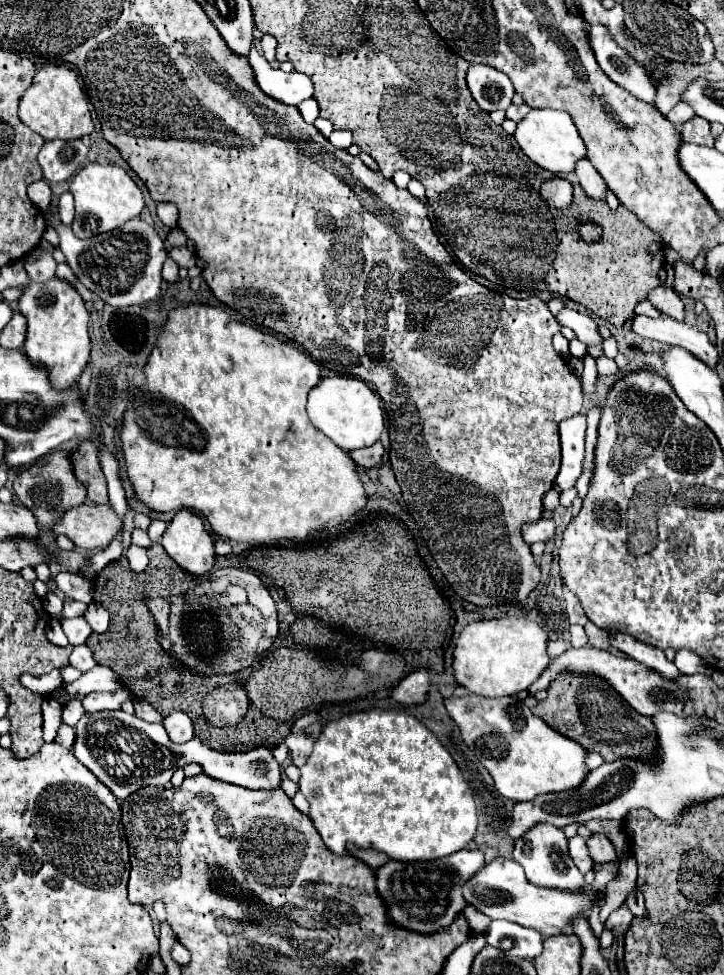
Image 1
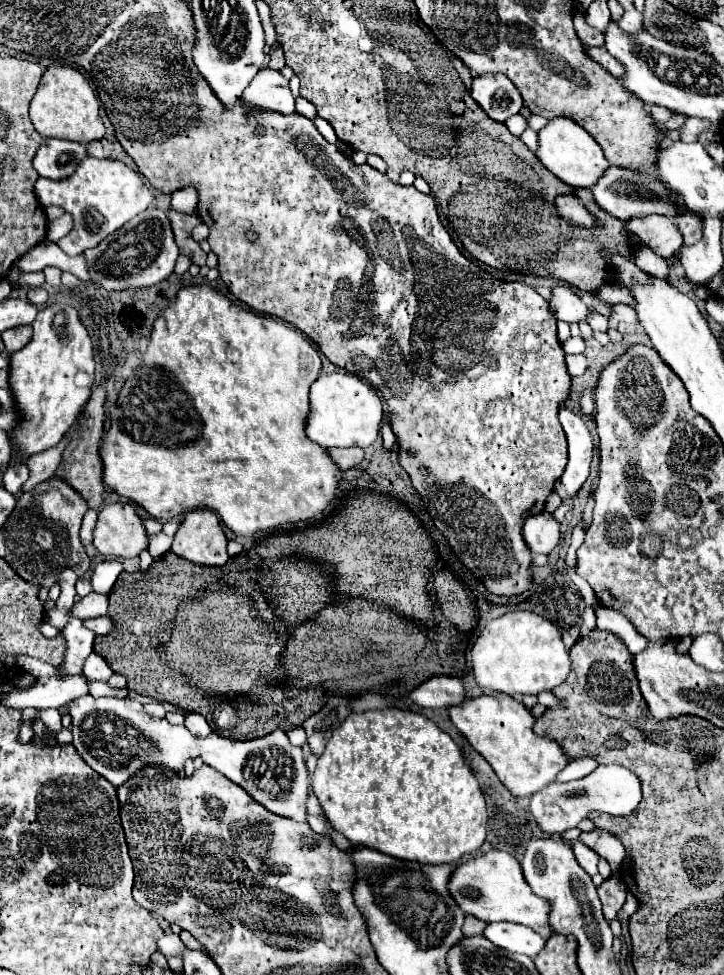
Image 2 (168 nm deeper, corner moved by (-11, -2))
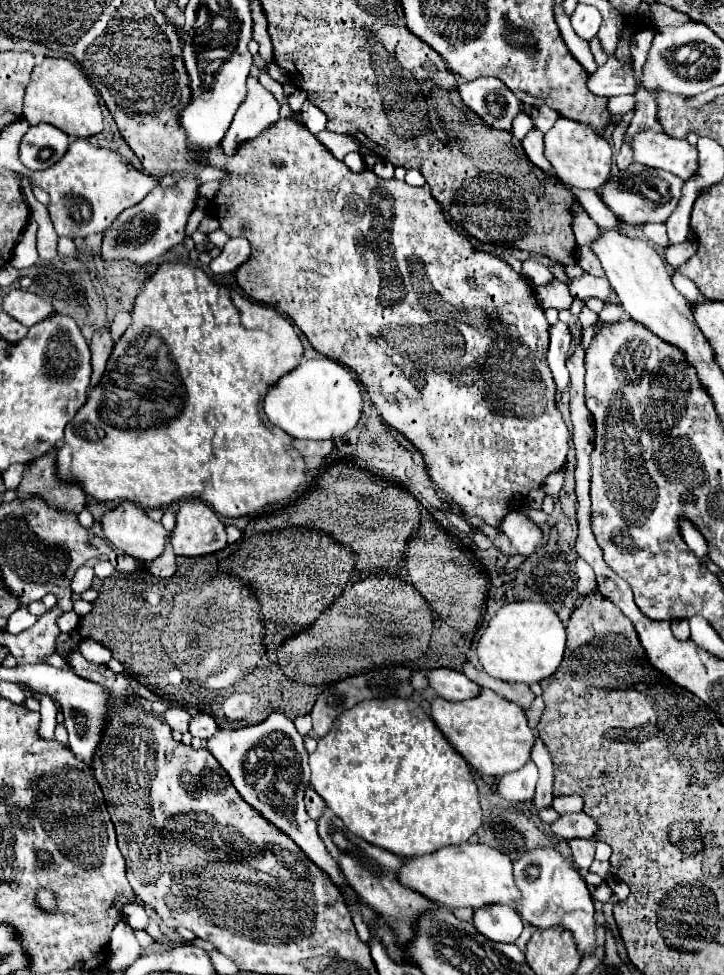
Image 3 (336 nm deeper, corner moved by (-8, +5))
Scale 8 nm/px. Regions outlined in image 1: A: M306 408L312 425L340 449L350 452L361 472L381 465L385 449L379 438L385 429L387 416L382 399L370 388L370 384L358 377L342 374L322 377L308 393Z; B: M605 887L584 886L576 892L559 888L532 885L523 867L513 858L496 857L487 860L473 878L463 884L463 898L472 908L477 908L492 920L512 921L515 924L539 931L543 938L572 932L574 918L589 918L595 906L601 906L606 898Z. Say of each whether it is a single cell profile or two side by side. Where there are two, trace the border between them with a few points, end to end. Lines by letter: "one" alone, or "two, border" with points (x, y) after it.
A: two, border (378, 442), (364, 447), (350, 452)
B: one

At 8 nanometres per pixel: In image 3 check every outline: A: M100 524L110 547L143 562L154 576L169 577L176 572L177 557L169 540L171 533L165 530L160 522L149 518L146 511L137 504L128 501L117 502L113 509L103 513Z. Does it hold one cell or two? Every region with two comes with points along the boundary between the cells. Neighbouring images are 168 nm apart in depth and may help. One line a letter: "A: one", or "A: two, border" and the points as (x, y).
A: two, border (168, 539), (163, 545), (162, 551), (151, 561), (147, 561), (144, 564)

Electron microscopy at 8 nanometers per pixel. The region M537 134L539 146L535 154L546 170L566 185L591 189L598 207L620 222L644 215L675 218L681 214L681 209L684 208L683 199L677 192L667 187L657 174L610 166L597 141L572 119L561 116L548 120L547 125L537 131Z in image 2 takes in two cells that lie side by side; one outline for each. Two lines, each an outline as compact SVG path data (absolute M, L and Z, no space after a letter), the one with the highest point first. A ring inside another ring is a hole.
M566 116L548 120L547 125L537 131L537 134L539 146L535 151L536 157L547 171L566 185L591 189L611 167L597 141L589 135L588 131Z
M609 167L591 190L598 207L610 213L612 217L619 219L620 222L644 215L661 215L675 218L681 214L681 209L684 208L683 199L680 198L680 195L667 187L657 174L630 170L630 168Z

